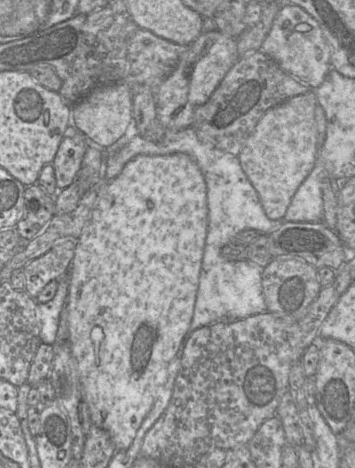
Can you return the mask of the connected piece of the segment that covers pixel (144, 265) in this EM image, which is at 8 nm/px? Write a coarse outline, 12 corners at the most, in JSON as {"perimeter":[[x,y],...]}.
{"perimeter":[[187,154],[100,183],[69,270],[92,424],[131,446],[190,327]]}

